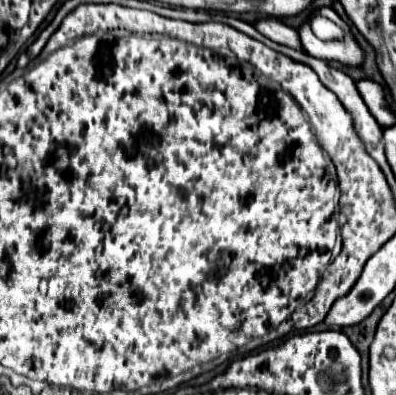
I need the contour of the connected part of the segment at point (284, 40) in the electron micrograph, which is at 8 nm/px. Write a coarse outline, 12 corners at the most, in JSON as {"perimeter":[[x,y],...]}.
{"perimeter":[[278,19],[254,25],[270,41],[304,51],[296,29]]}

